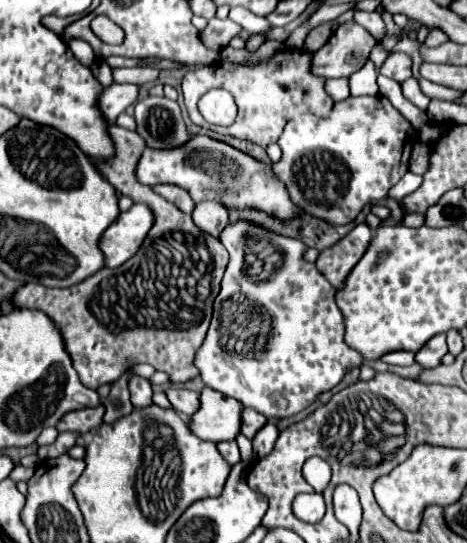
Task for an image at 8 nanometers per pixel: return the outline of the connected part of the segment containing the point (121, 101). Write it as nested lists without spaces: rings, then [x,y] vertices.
[[[112,84],[102,90],[98,96],[98,108],[108,124],[114,124],[116,118],[136,100],[138,86],[134,84]]]

